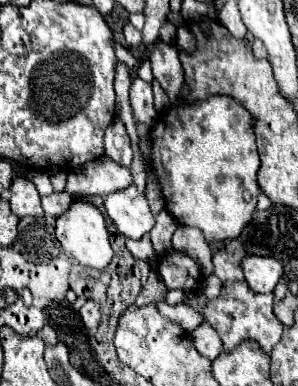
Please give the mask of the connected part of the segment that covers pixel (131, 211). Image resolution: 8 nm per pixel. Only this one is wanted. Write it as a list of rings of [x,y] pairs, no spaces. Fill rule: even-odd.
[[[136,186],[108,194],[104,208],[118,232],[130,240],[140,240],[142,234],[150,232],[154,226],[148,200],[136,190]]]

